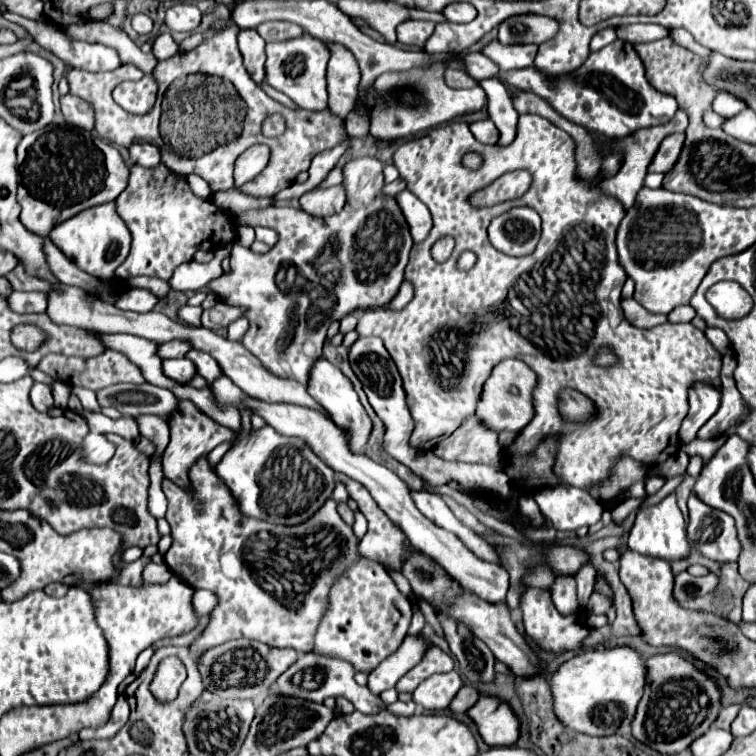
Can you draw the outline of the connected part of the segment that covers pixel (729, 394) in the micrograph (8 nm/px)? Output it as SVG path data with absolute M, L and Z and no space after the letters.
M730 351L722 357L722 368L720 379L722 384L722 397L718 412L712 416L712 422L706 422L697 437L700 439L718 438L722 434L726 434L728 428L732 428L736 424L736 420L742 416L744 412L744 402L740 398L740 392L736 390L732 372L737 366L734 353Z

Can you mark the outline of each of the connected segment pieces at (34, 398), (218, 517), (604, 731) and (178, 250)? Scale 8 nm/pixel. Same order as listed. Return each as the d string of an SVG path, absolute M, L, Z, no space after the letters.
M34 382L32 390L30 390L30 402L36 410L40 412L46 412L54 406L54 400L52 400L52 390L48 384L40 384L40 382Z
M206 456L198 458L196 464L192 464L188 476L194 484L196 498L192 498L180 486L172 484L168 478L162 480L162 490L168 498L166 520L172 526L174 538L172 548L164 556L164 562L172 568L172 572L190 582L190 586L212 590L220 598L220 604L214 608L208 628L190 646L192 658L196 660L204 650L234 638L250 638L274 648L310 652L314 648L314 636L320 618L324 616L324 610L328 610L328 590L332 588L334 578L344 574L344 570L348 570L348 566L360 556L358 538L352 526L340 518L334 498L328 498L328 502L324 502L324 508L312 514L308 522L300 522L300 526L280 526L260 522L258 518L244 518L232 500L232 492L228 486L224 486L224 482L220 482L220 476L216 474L214 466L210 466Z
M614 646L606 650L588 650L550 676L556 716L570 728L590 736L622 734L630 738L630 724L646 686L646 666L640 652L632 646Z
M130 164L126 190L116 198L120 218L132 234L132 250L116 270L118 278L156 276L170 280L172 272L194 258L196 250L218 250L236 240L234 216L220 210L212 200L196 198L184 176L168 170L164 164L142 168Z

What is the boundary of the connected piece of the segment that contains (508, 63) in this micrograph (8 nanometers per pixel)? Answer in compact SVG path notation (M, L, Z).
M490 42L484 46L484 54L494 60L500 70L520 70L534 64L538 46L536 44L514 44L514 46L502 46L500 42Z

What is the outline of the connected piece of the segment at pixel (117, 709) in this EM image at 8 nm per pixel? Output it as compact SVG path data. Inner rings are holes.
M119 695L118 700L108 718L108 722L100 728L84 728L80 730L80 740L90 740L90 738L112 738L124 724L128 721L130 707L127 698Z

